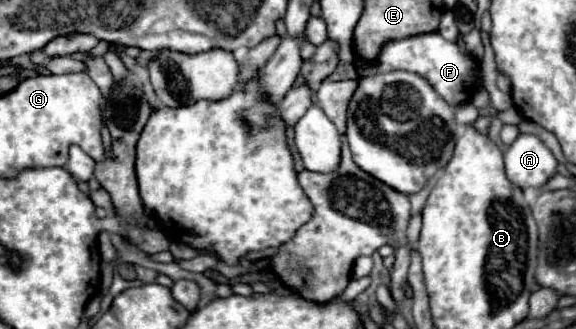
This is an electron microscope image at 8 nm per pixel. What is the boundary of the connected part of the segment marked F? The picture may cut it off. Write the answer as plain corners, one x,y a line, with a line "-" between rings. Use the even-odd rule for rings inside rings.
437,31
433,33
423,33
423,35
413,35
407,39
397,39
397,41
389,41
381,47
379,55
375,57
375,61
361,61
357,57
355,65
359,67
359,73
363,77
369,75
377,75
377,73
389,73
389,71
411,71
421,75
423,79
427,79
427,83
451,105
457,107
461,103
467,103
475,89
475,73
479,69
477,61
471,55
465,55
457,43
453,41
445,41

